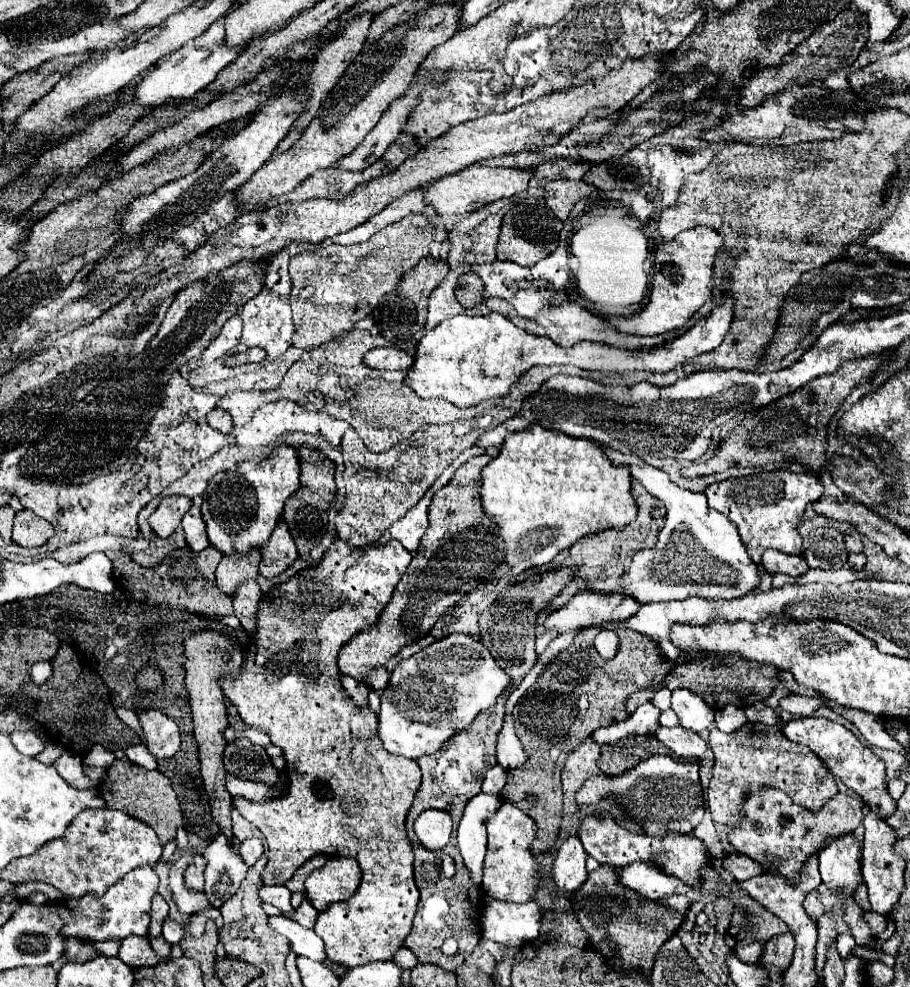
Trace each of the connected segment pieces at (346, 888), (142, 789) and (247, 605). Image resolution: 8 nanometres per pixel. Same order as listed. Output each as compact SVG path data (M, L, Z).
M332 857L324 867L310 873L306 879L306 897L324 911L330 903L350 899L360 885L360 865L350 857Z
M126 757L116 759L108 767L108 779L98 785L98 791L106 799L108 809L120 809L120 811L144 821L146 825L150 825L156 831L156 835L160 837L162 845L172 841L176 837L176 831L182 827L182 811L180 811L176 793L174 793L170 781L156 769L148 771L144 767L130 763Z
M256 581L242 583L234 595L234 615L240 619L244 631L250 635L256 631L256 613L260 599L262 599L262 591Z

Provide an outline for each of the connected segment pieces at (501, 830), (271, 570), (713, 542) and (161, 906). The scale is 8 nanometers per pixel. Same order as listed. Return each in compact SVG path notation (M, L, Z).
M502 803L496 815L488 821L488 853L484 861L484 879L482 879L482 889L486 895L490 895L492 899L514 903L534 899L536 889L542 881L542 875L538 871L538 859L530 849L536 831L538 831L536 823L526 813L516 809L512 803Z
M282 519L278 521L278 527L274 529L268 543L260 547L260 553L260 575L266 579L282 575L298 559L298 549L292 541L292 535L288 533L288 525Z
M602 447L606 457L614 465L626 465L636 481L640 481L648 493L658 497L666 507L666 525L658 535L658 543L654 549L638 551L632 557L630 569L624 577L612 577L604 581L592 581L590 589L598 589L604 593L618 591L624 595L632 595L638 603L652 601L672 601L672 599L688 599L688 597L704 597L704 599L738 599L744 597L746 591L760 585L758 567L748 557L734 523L728 521L726 515L710 509L704 493L694 493L688 489L680 489L670 477L648 465L646 461L622 455L610 447Z
M154 895L154 899L152 899L152 913L150 913L150 916L151 923L148 936L157 937L161 935L162 923L168 917L168 903L160 895Z

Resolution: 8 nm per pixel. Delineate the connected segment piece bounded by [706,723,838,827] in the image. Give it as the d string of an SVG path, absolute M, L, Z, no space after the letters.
M746 723L738 731L726 735L720 729L712 729L708 743L714 751L714 777L708 789L708 803L714 823L734 827L738 823L738 811L742 799L750 791L760 791L762 787L774 787L786 791L792 801L808 811L822 809L830 797L838 793L838 785L832 773L812 751L790 751L790 741L764 723Z

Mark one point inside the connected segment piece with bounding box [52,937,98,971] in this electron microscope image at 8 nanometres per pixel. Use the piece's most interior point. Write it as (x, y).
(76, 952)

